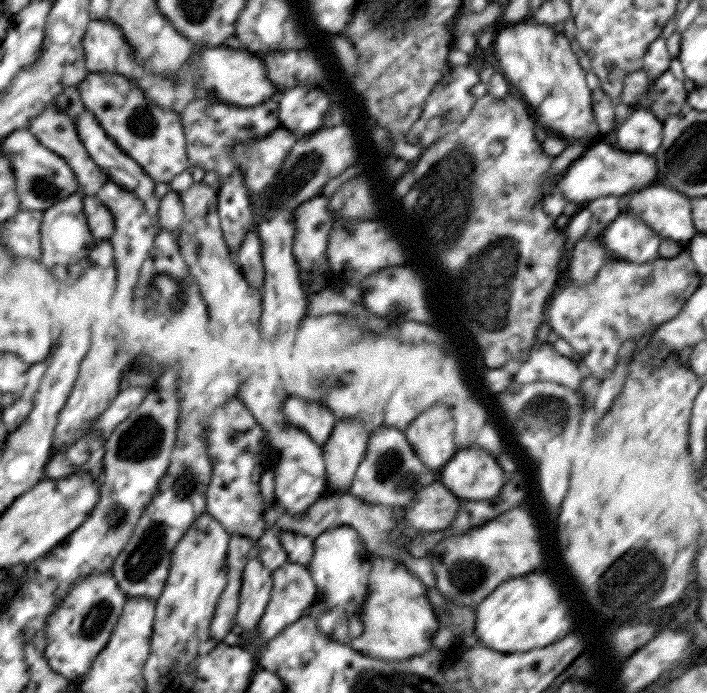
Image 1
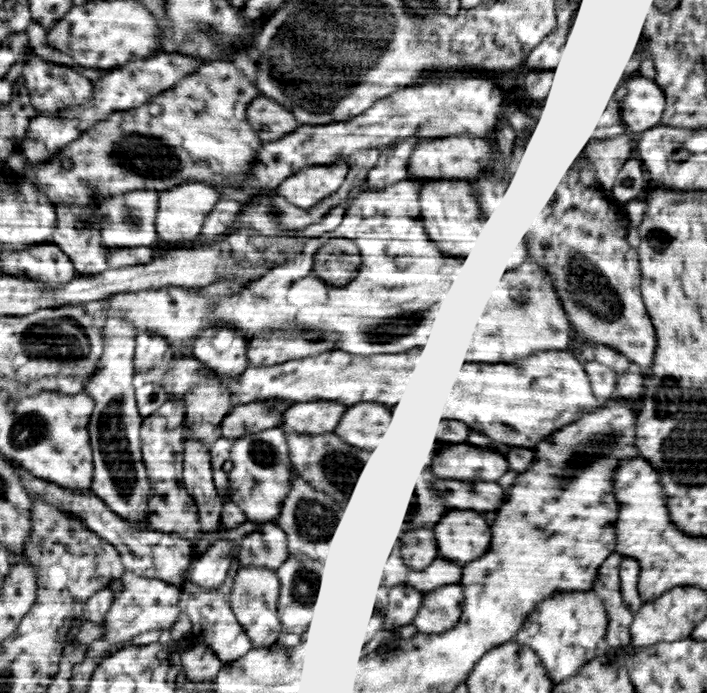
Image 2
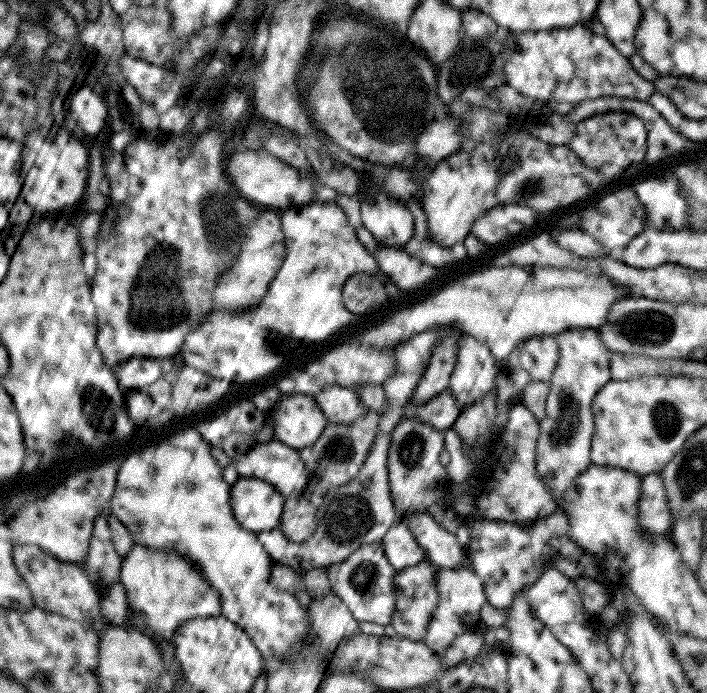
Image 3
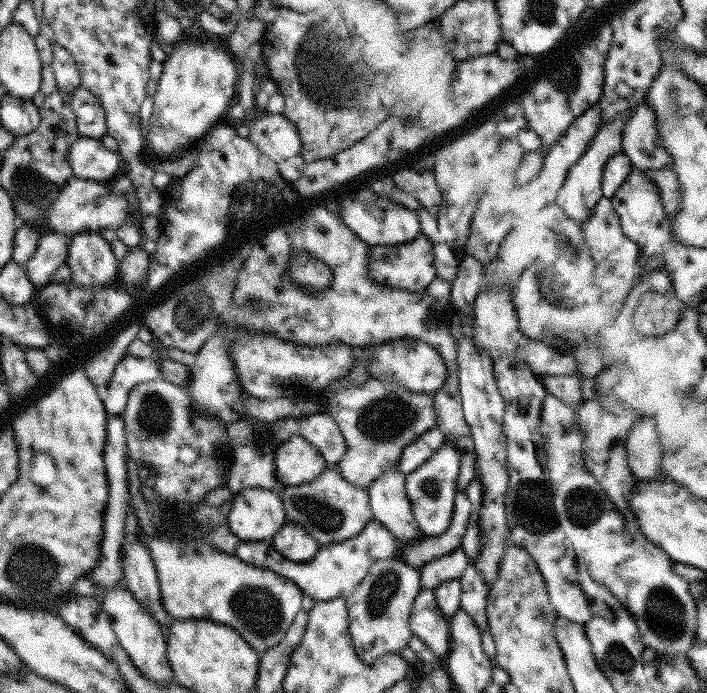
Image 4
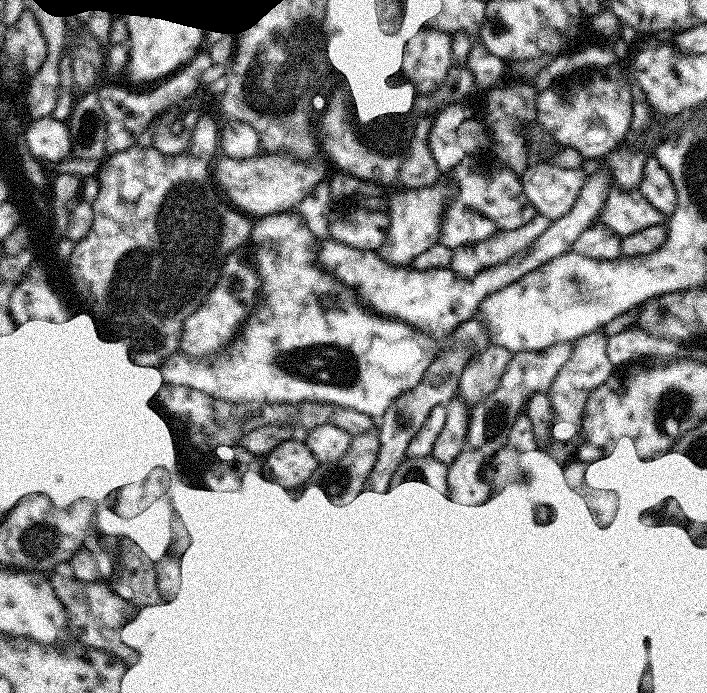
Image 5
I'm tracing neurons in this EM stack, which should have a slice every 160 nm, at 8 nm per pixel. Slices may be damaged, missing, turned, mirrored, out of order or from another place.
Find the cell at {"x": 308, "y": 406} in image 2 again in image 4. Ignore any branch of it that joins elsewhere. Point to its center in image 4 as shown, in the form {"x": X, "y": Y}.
{"x": 319, "y": 429}

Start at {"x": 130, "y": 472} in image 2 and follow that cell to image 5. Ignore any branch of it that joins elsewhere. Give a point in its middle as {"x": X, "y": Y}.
{"x": 587, "y": 369}

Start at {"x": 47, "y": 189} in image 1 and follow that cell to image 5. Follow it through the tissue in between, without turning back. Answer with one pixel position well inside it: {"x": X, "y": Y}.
{"x": 656, "y": 186}

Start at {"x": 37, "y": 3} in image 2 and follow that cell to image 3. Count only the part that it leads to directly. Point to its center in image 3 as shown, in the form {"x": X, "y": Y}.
{"x": 619, "y": 13}

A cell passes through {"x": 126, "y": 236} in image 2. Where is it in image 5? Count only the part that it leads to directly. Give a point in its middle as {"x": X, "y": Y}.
{"x": 552, "y": 190}

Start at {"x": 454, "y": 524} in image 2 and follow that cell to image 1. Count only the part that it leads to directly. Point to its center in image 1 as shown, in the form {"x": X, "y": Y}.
{"x": 472, "y": 474}

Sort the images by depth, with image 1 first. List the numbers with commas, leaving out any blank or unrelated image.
1, 4, 5, 3, 2

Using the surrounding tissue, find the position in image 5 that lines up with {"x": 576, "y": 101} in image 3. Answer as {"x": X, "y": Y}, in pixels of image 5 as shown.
{"x": 557, "y": 64}

